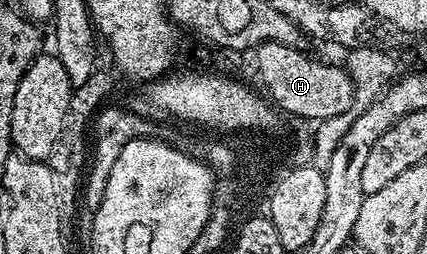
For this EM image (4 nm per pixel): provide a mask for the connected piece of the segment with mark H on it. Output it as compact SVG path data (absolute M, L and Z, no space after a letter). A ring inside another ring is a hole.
M264 41L252 52L259 67L257 81L266 89L261 88L268 100L282 114L290 113L293 117L306 117L312 123L320 123L354 108L353 80L342 66L340 69L337 65L324 65L308 57L301 49L292 49L274 41Z

